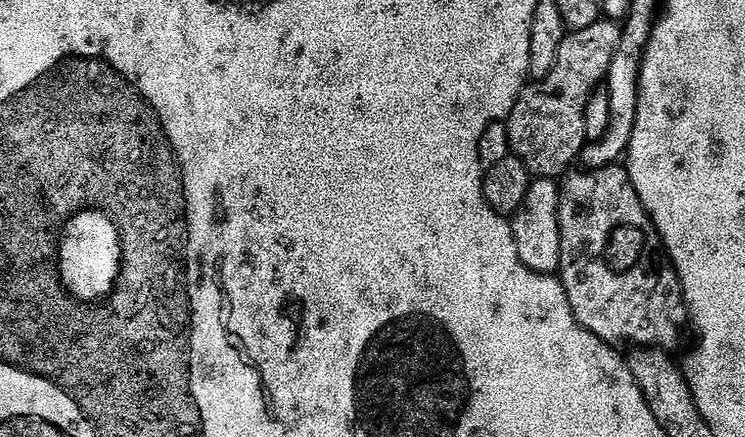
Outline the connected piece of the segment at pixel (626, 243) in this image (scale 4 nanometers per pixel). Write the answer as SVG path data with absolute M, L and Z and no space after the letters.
M609 166L581 171L573 171L567 177L569 180L563 181L560 193L562 279L576 321L613 346L624 343L672 350L679 342L684 327L689 327L690 313L680 275L672 264L660 231L656 229L655 220L644 207L627 167Z

